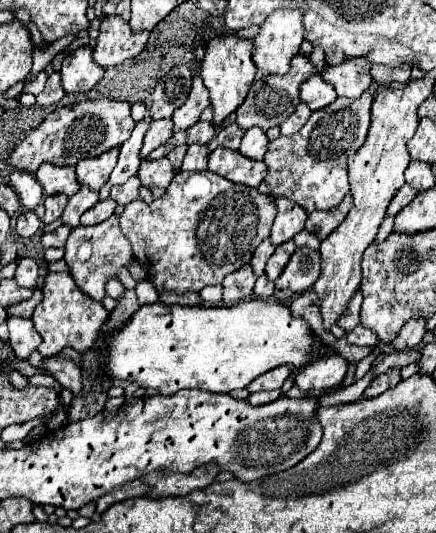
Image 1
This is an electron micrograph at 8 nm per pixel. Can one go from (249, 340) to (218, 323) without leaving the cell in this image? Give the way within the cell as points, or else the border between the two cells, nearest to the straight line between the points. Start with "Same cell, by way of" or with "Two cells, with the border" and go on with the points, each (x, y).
Same cell, by way of (233, 330)

